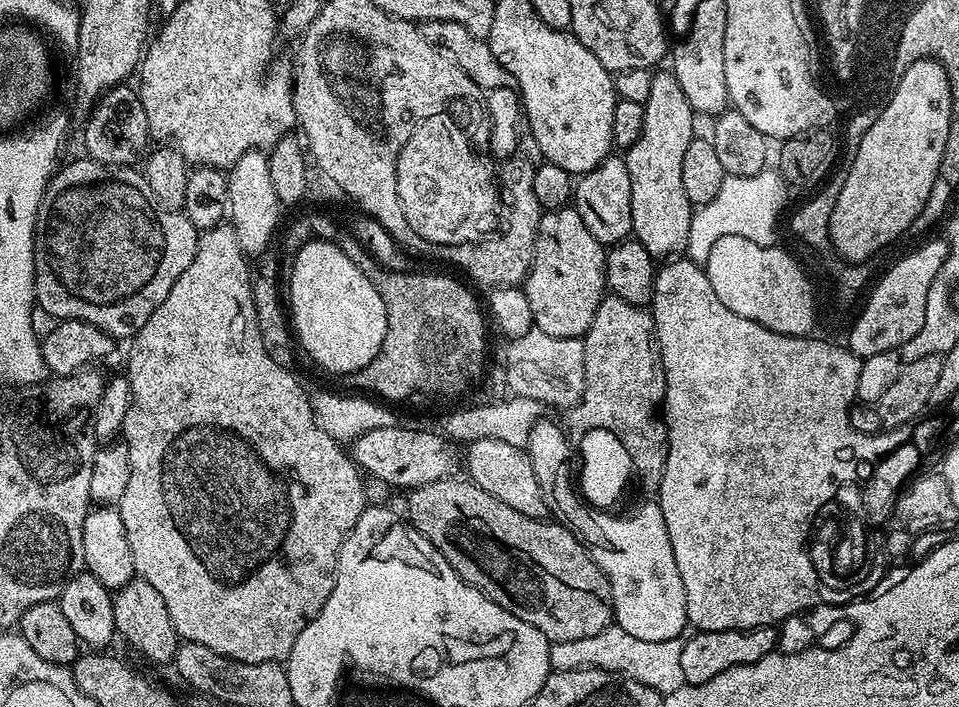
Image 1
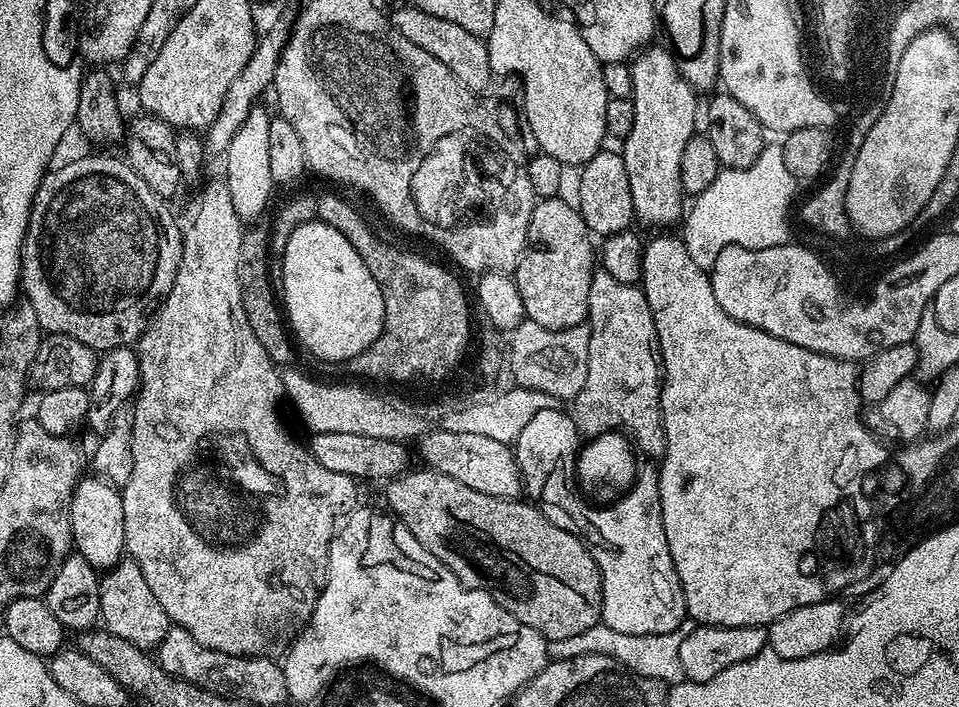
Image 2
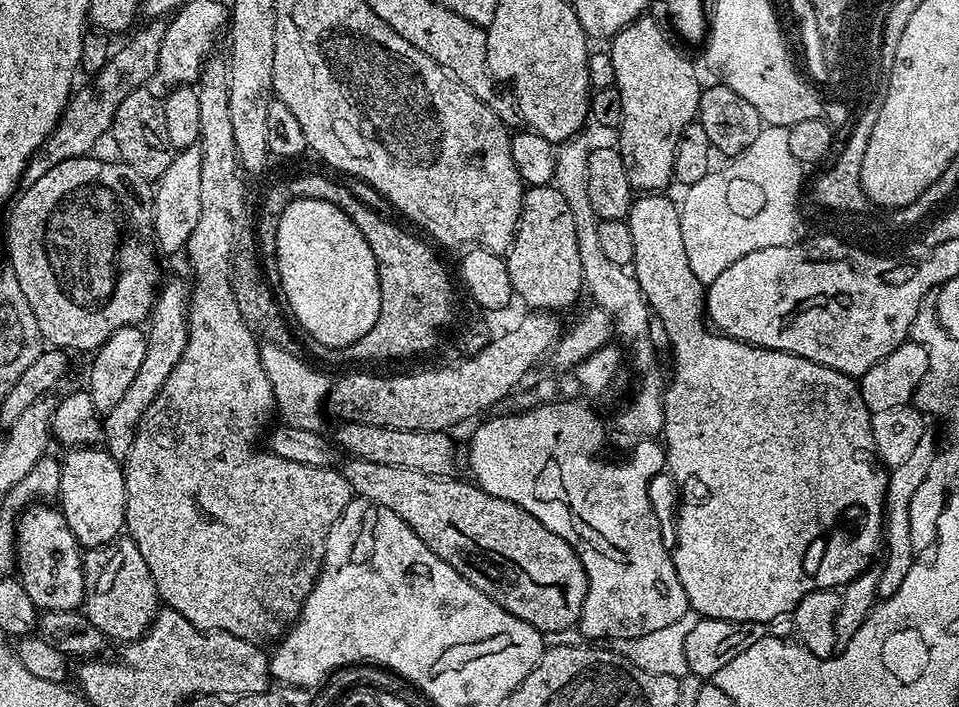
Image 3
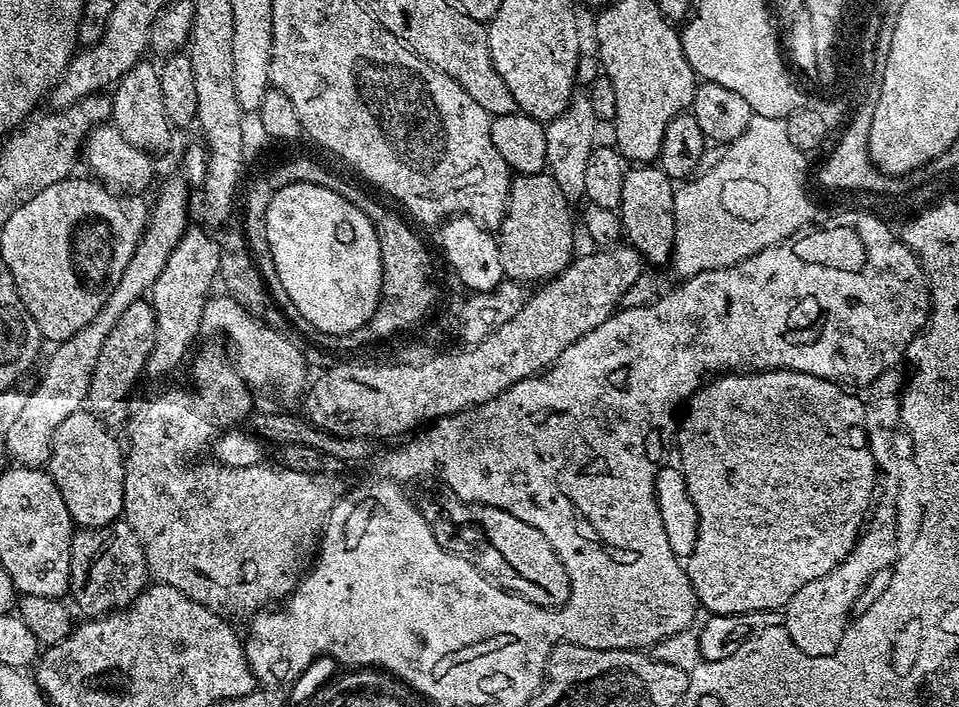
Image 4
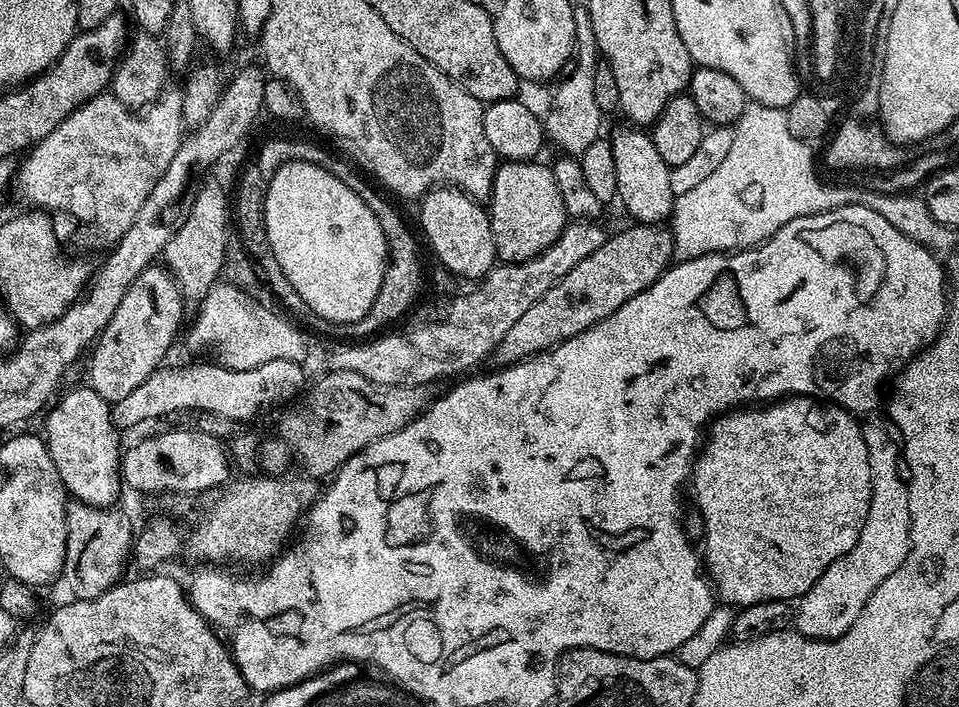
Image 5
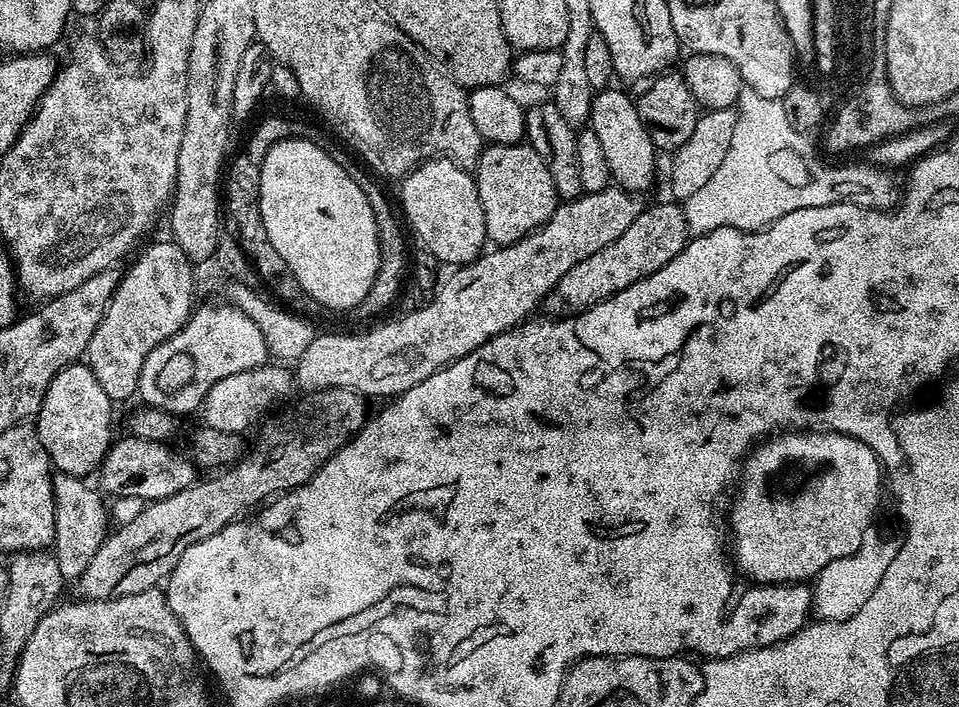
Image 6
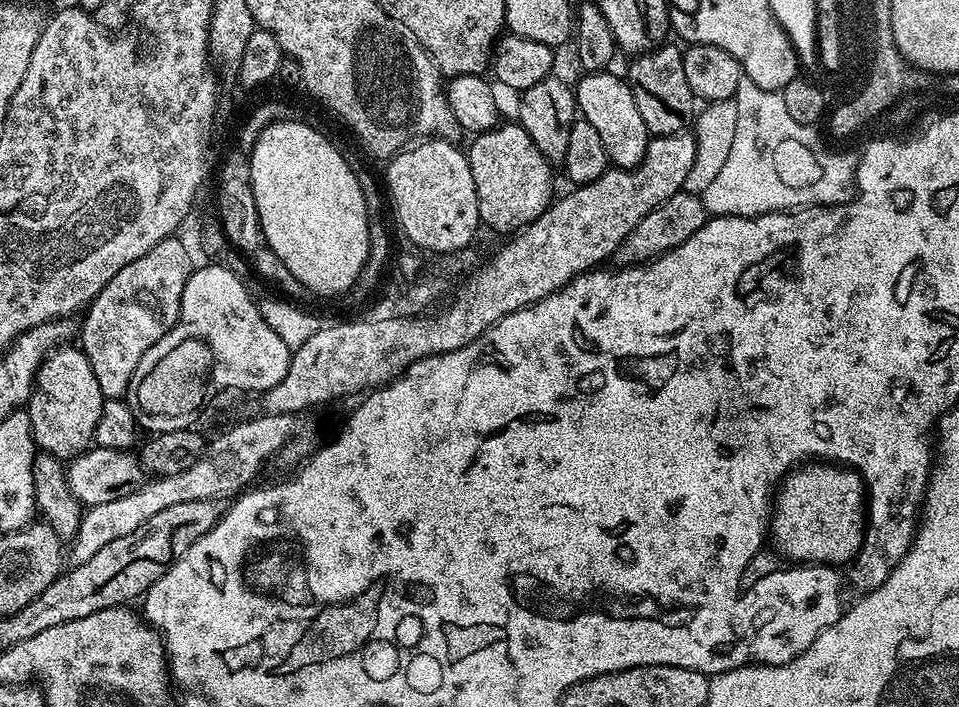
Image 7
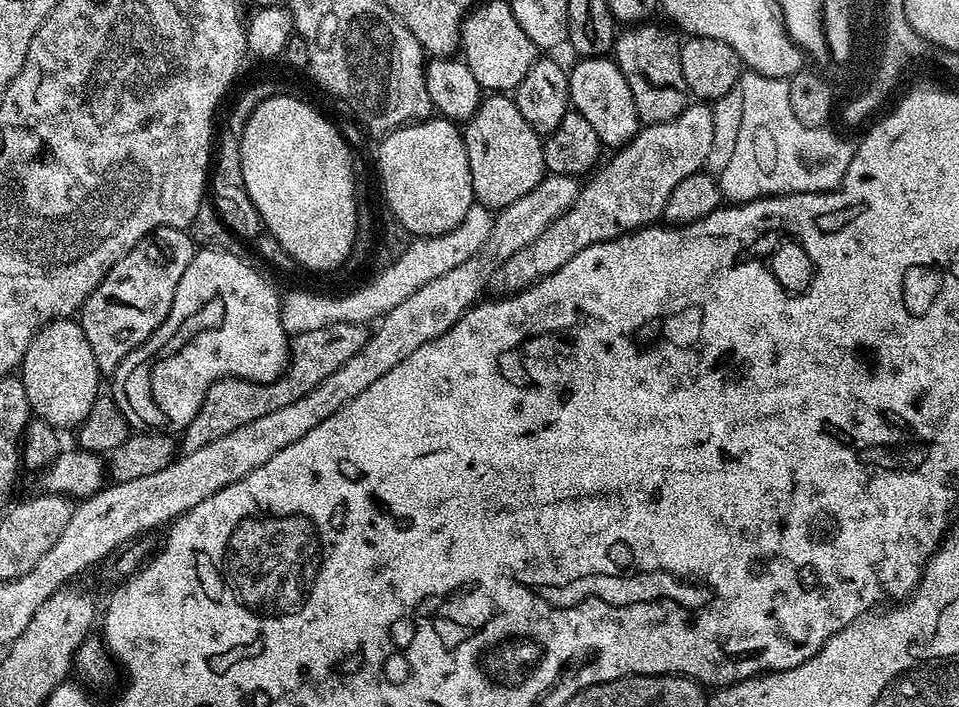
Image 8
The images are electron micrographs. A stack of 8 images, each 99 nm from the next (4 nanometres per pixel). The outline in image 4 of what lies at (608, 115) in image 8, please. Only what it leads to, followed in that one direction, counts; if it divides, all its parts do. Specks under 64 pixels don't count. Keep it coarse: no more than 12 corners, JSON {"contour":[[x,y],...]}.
{"contour":[[644,162],[624,173],[620,221],[645,261],[669,263],[674,182]]}

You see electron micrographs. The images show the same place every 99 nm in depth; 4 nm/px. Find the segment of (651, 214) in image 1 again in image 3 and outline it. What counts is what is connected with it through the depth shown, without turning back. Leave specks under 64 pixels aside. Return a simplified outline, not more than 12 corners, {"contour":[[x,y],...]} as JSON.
{"contour":[[652,14],[611,37],[630,186],[674,180],[702,83]]}

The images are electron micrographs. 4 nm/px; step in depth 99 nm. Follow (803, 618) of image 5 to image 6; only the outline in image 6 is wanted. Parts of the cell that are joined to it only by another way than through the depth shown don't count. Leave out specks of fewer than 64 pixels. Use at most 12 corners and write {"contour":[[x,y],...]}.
{"contour":[[869,530],[811,585],[816,620],[846,622],[878,590],[900,540]]}

